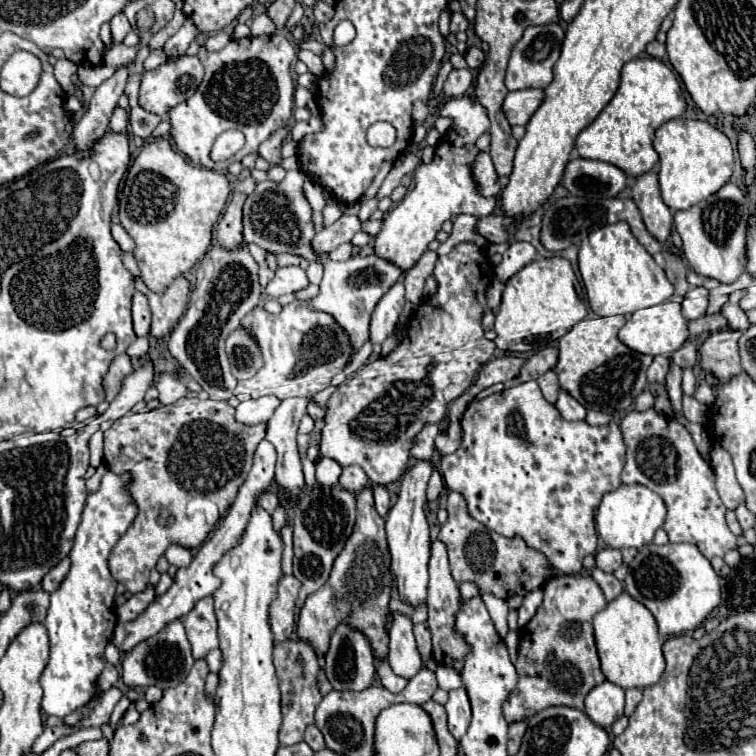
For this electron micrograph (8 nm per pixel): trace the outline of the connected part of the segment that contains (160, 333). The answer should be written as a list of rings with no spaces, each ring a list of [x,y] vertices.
[[[178,277],[168,285],[164,293],[152,293],[150,289],[144,287],[140,279],[136,279],[136,289],[144,293],[150,301],[150,311],[152,311],[152,327],[150,335],[152,337],[166,337],[186,311],[188,303],[188,281],[184,277]]]

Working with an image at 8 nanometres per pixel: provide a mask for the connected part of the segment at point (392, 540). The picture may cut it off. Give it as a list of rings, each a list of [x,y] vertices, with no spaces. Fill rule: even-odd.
[[[418,461],[414,467],[406,471],[402,477],[400,493],[396,505],[388,511],[386,517],[386,539],[388,539],[388,551],[390,551],[390,571],[394,575],[398,595],[402,603],[412,605],[418,609],[422,603],[426,603],[426,587],[428,587],[428,559],[430,559],[430,531],[428,521],[424,513],[426,503],[426,483],[430,479],[430,463]],[[426,467],[426,473],[424,473]]]

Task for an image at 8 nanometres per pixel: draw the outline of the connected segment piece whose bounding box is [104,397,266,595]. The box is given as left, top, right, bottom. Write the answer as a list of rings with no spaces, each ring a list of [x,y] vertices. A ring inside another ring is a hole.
[[[182,397],[172,405],[162,405],[144,413],[128,413],[112,423],[108,431],[104,431],[104,465],[114,473],[132,473],[132,483],[128,485],[130,495],[138,505],[138,515],[132,527],[124,533],[124,537],[114,545],[108,567],[112,577],[122,583],[132,595],[140,593],[148,587],[148,575],[156,561],[166,553],[166,549],[176,543],[186,549],[196,549],[204,543],[210,533],[208,525],[196,525],[186,517],[186,503],[194,497],[206,497],[214,501],[220,509],[220,515],[226,515],[228,507],[236,499],[240,485],[246,481],[248,471],[252,467],[252,457],[258,443],[266,435],[266,423],[260,425],[242,425],[234,419],[234,407],[226,401],[200,401],[198,397]]]

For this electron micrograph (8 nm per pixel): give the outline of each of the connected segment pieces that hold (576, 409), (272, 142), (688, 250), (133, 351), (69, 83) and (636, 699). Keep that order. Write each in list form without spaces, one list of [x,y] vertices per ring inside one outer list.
[[[560,389],[560,393],[558,393],[556,407],[566,421],[580,421],[586,417],[586,409],[570,393],[564,393],[564,389]]]
[[[288,125],[276,129],[276,133],[272,133],[272,137],[268,137],[268,141],[264,141],[260,145],[260,157],[264,157],[266,161],[278,165],[280,163],[280,147],[282,143],[290,137],[290,129]]]
[[[726,183],[718,193],[700,201],[692,209],[678,211],[674,215],[676,229],[682,237],[682,249],[690,267],[704,277],[712,277],[720,283],[734,283],[746,267],[746,223],[750,205],[744,189],[734,183]]]
[[[138,337],[134,343],[132,343],[128,349],[127,354],[130,357],[144,357],[149,350],[148,337]]]
[[[58,59],[58,63],[54,65],[54,77],[56,77],[56,81],[60,81],[60,87],[64,89],[66,95],[74,95],[74,91],[76,91],[74,79],[72,79],[76,75],[76,69],[78,69],[78,65],[74,65],[68,59]]]
[[[628,689],[626,691],[626,717],[630,717],[632,713],[634,713],[634,709],[636,709],[636,705],[640,703],[640,699],[642,699],[642,691],[640,689]]]

